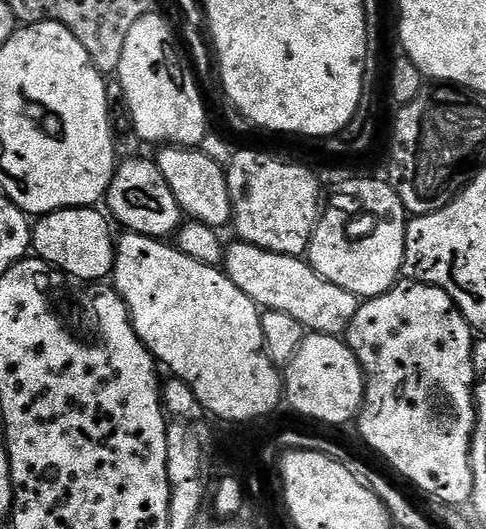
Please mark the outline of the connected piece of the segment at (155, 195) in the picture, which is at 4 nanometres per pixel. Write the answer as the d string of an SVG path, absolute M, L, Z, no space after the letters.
M153 159L126 160L123 164L121 161L114 169L114 177L105 194L104 204L110 207L109 215L123 224L123 229L138 232L141 236L173 237L184 220L182 207L176 202L168 182L164 182L164 176L160 174Z

